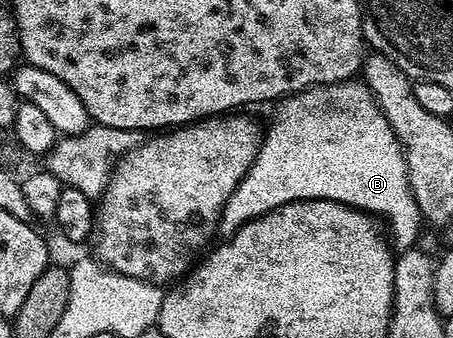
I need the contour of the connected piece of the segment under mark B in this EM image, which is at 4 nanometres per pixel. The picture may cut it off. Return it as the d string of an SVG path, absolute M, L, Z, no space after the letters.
M355 79L346 80L342 84L327 84L323 88L297 92L294 96L281 99L278 107L277 120L269 132L267 129L254 166L226 202L218 225L221 233L234 233L251 220L257 220L259 216L265 216L290 202L333 200L357 208L360 212L367 212L370 216L382 218L390 233L391 243L397 249L413 247L419 241L416 239L420 236L420 228L422 229L422 217L411 190L404 151L396 140L394 130L390 130L390 122L376 105L376 99L372 97L367 84Z

